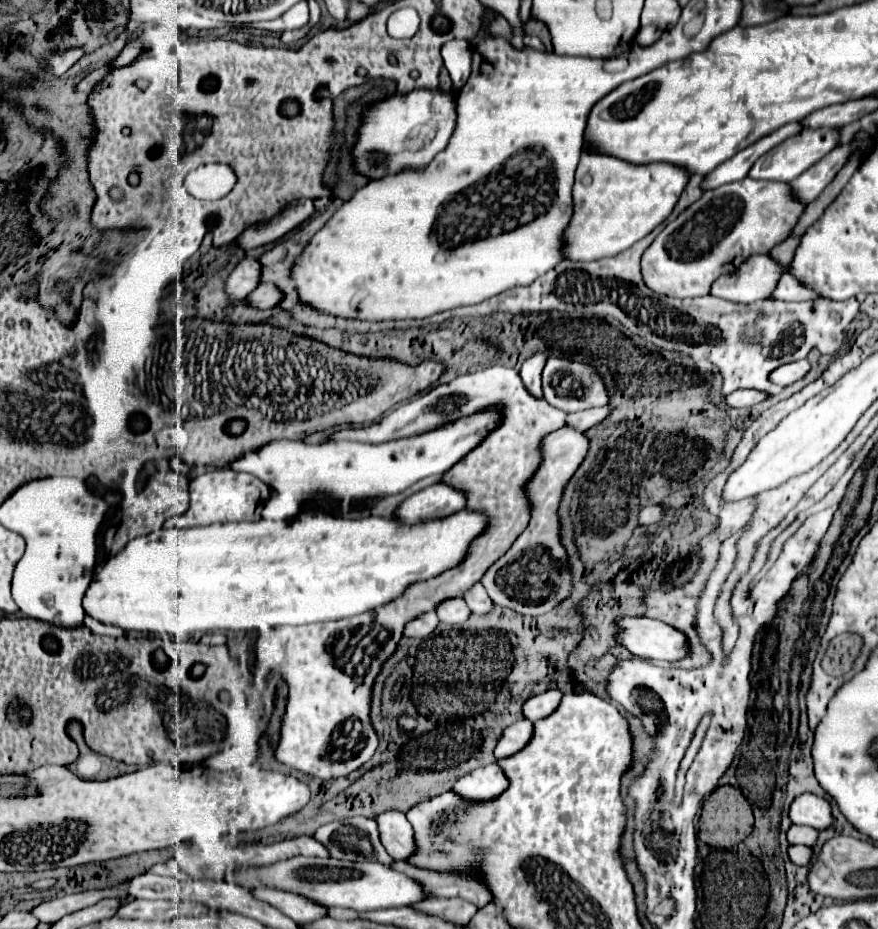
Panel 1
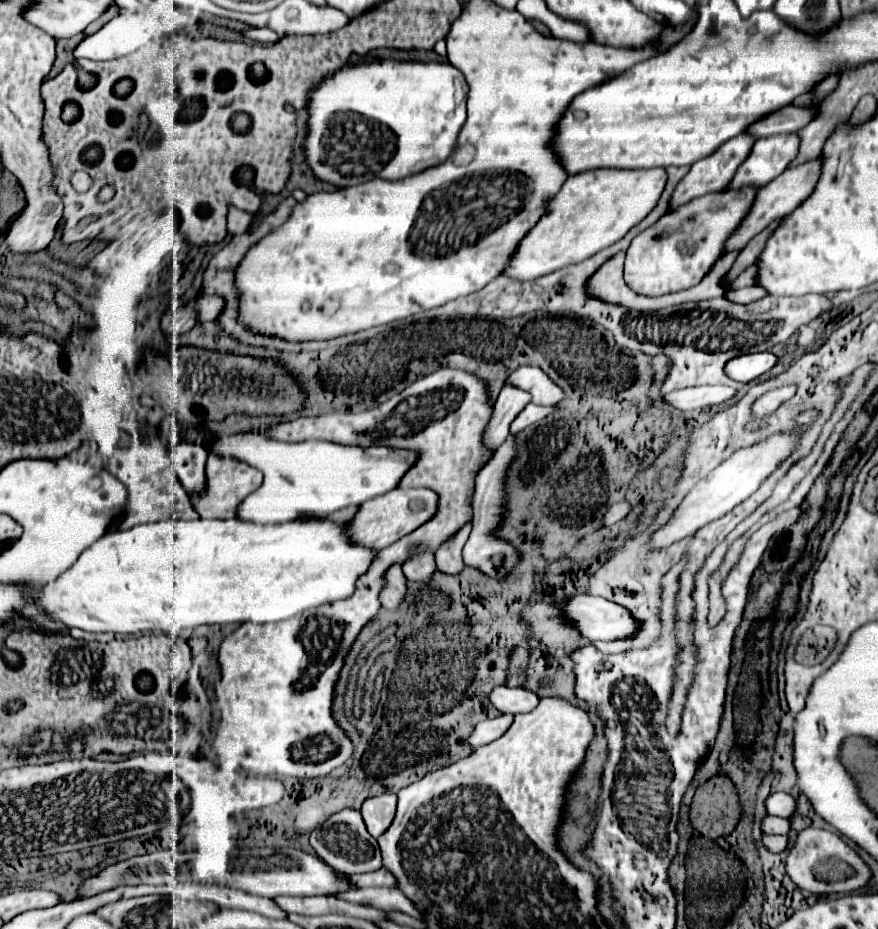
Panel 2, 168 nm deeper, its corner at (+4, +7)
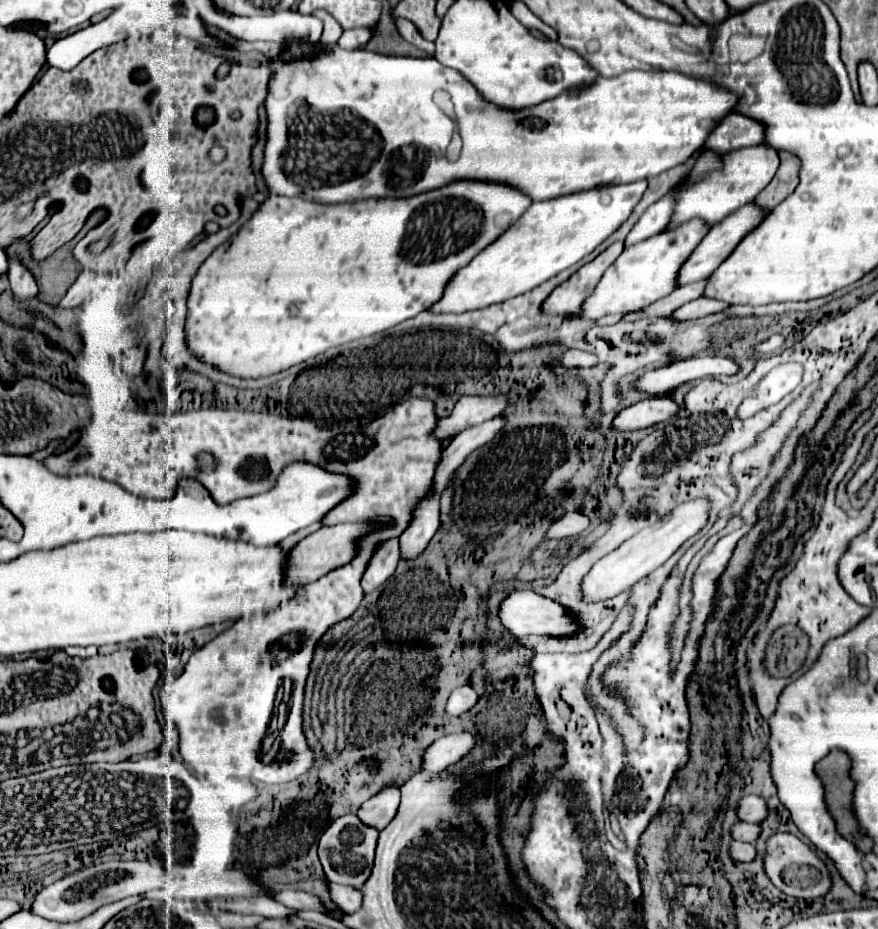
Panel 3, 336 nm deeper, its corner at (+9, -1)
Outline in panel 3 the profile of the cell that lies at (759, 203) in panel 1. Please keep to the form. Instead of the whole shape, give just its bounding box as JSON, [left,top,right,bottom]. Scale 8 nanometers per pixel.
[582,218,710,320]

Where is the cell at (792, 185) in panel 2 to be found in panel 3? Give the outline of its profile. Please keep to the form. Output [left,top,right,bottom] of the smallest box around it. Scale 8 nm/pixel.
[680,202,772,286]

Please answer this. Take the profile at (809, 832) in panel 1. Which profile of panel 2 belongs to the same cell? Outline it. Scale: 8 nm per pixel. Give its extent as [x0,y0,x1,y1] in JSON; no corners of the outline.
[761,816,789,834]

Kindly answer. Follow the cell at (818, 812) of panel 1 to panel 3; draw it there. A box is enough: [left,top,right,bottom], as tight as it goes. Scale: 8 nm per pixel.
[738,796,768,824]

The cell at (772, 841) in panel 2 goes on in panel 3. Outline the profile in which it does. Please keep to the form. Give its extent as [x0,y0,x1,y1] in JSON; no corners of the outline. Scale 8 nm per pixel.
[730,842,756,862]

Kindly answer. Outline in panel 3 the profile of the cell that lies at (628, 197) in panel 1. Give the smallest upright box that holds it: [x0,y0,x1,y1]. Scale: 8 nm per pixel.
[432,180,648,312]

